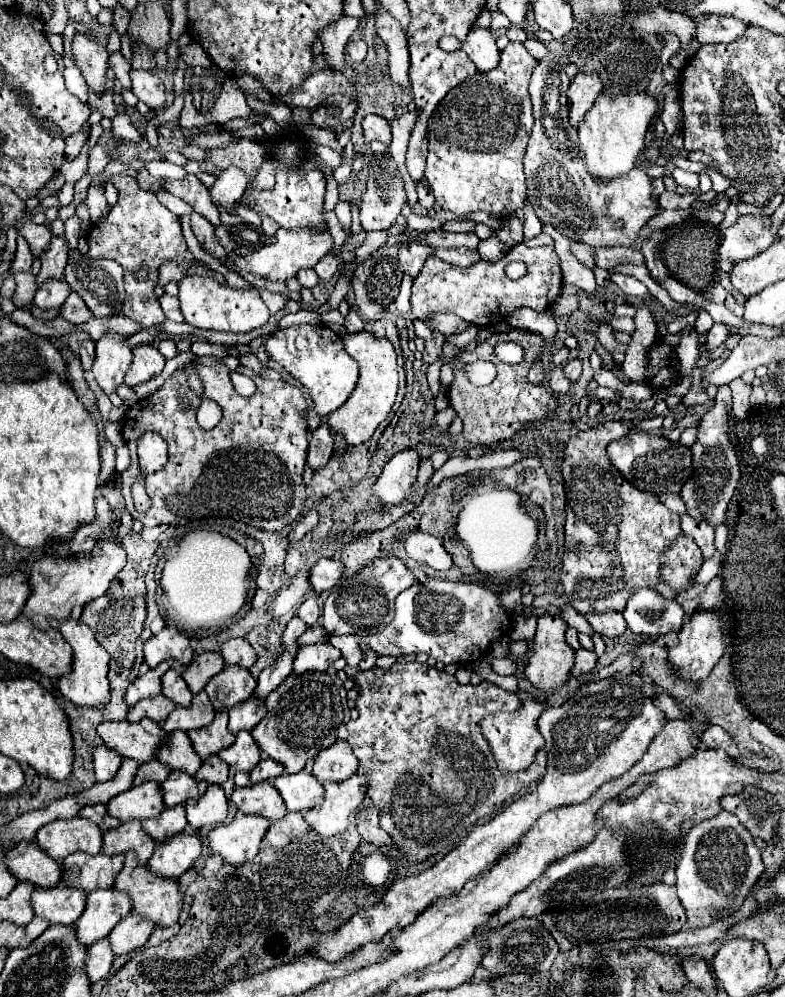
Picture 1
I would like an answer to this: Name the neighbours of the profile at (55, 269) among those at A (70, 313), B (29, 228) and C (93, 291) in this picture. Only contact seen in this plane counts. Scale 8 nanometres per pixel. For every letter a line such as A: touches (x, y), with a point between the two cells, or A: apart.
A: apart
B: touches (47, 247)
C: touches (66, 264)

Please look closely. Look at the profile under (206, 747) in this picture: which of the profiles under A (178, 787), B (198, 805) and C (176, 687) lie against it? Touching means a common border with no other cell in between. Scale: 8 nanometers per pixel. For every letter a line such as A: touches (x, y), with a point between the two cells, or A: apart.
A: apart
B: apart
C: apart

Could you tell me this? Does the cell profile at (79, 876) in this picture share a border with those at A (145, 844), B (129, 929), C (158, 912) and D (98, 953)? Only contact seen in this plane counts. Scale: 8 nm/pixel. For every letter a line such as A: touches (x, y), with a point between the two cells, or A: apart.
A: touches (112, 854)
B: apart
C: touches (120, 870)
D: apart

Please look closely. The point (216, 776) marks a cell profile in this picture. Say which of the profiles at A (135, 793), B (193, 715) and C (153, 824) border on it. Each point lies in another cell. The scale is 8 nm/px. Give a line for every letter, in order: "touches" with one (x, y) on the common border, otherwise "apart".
A: apart
B: apart
C: apart

